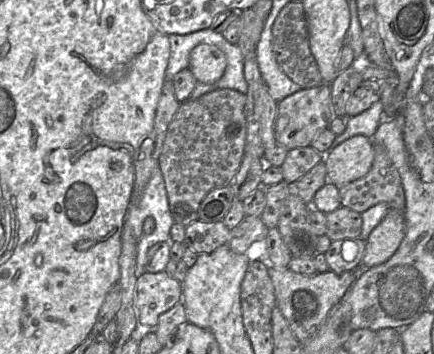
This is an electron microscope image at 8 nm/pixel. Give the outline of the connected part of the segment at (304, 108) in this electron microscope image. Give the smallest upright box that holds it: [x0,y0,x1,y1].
[274,83,334,150]

